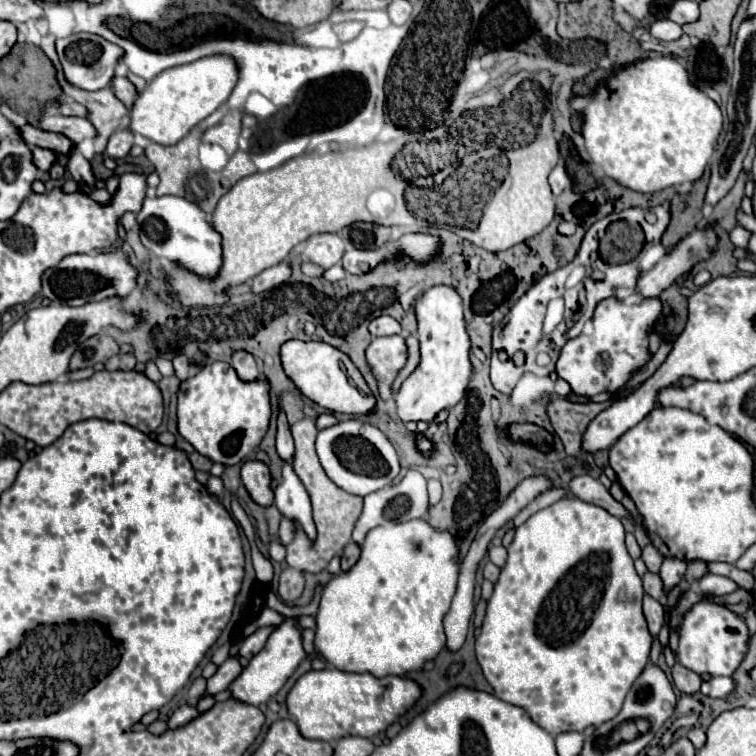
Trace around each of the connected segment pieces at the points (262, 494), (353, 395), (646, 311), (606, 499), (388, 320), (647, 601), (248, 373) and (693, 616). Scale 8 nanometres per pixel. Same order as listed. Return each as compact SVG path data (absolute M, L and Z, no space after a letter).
M247 460L241 466L241 482L259 506L271 506L273 504L273 492L269 486L271 476L269 476L269 468L265 462Z
M289 340L281 346L281 362L295 386L315 404L341 414L365 414L375 406L375 396L355 364L337 348L325 342Z
M605 298L593 312L593 334L579 334L571 338L559 354L555 372L569 382L571 390L579 396L597 396L601 392L617 392L623 388L637 370L649 360L649 332L661 314L659 298L643 298L639 304L627 306L619 298Z
M585 474L585 476L573 478L569 486L571 486L571 492L579 500L595 504L595 506L601 506L601 508L605 508L609 514L613 514L617 518L629 518L627 512L625 512L625 508L621 506L621 502L613 500L613 496L607 492L607 488L599 480L595 480L595 478L591 478L591 476Z
M379 316L369 324L369 332L373 336L391 336L401 334L401 324L391 316Z
M643 594L643 614L647 618L651 634L657 636L659 630L661 630L661 626L663 626L663 622L665 622L665 610L663 610L663 606L657 600L653 600L651 596Z
M235 352L231 366L237 370L237 374L239 374L239 378L243 382L255 382L255 380L259 380L257 364L255 364L255 360L253 360L253 356L249 352Z
M699 602L683 618L677 656L685 668L697 674L731 676L735 668L741 664L741 660L745 658L745 652L747 652L747 626L737 614L733 614L725 606Z

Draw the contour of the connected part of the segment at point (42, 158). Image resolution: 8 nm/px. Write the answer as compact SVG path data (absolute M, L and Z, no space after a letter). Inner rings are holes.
M33 148L33 164L35 164L39 170L49 170L53 162L55 162L55 154L53 154L51 150Z

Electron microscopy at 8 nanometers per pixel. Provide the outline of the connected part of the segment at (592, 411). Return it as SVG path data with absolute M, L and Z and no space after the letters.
M553 396L547 404L547 416L553 426L553 434L561 440L565 452L569 456L581 454L581 436L587 428L587 424L609 404L615 400L607 400L601 404L577 404L561 396Z

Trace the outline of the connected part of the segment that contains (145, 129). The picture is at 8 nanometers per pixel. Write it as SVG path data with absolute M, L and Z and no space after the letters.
M209 56L183 64L179 68L169 68L157 74L143 92L137 94L129 110L129 130L141 134L157 144L179 142L197 122L215 112L231 94L237 84L237 68L229 56Z

